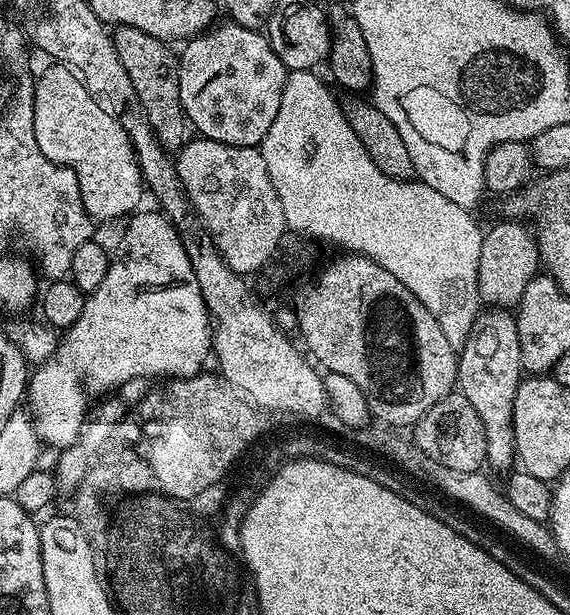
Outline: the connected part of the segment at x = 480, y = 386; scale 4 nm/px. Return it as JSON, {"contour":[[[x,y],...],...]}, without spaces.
{"contour":[[[486,309],[474,322],[474,332],[458,351],[457,390],[468,397],[480,417],[487,437],[486,463],[494,467],[515,466],[514,426],[512,409],[516,389],[524,378],[520,333],[517,318],[506,309]]]}

